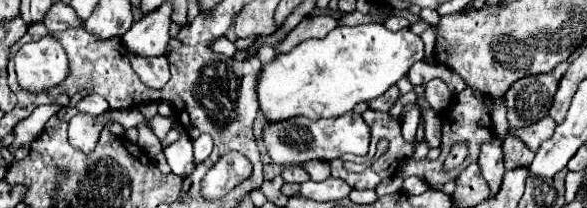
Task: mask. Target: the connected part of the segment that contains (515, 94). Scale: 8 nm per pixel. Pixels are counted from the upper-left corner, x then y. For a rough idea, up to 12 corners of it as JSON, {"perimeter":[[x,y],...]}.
{"perimeter":[[567,62],[527,76],[505,94],[511,128],[547,116]]}

